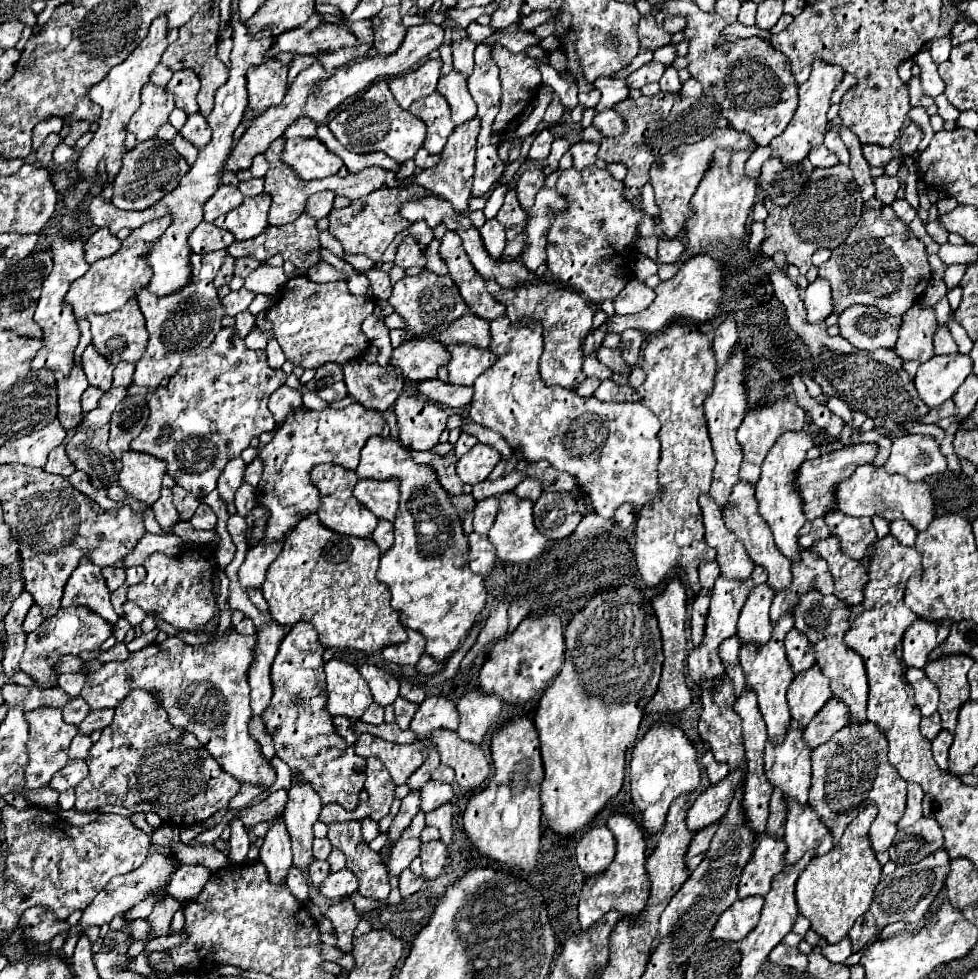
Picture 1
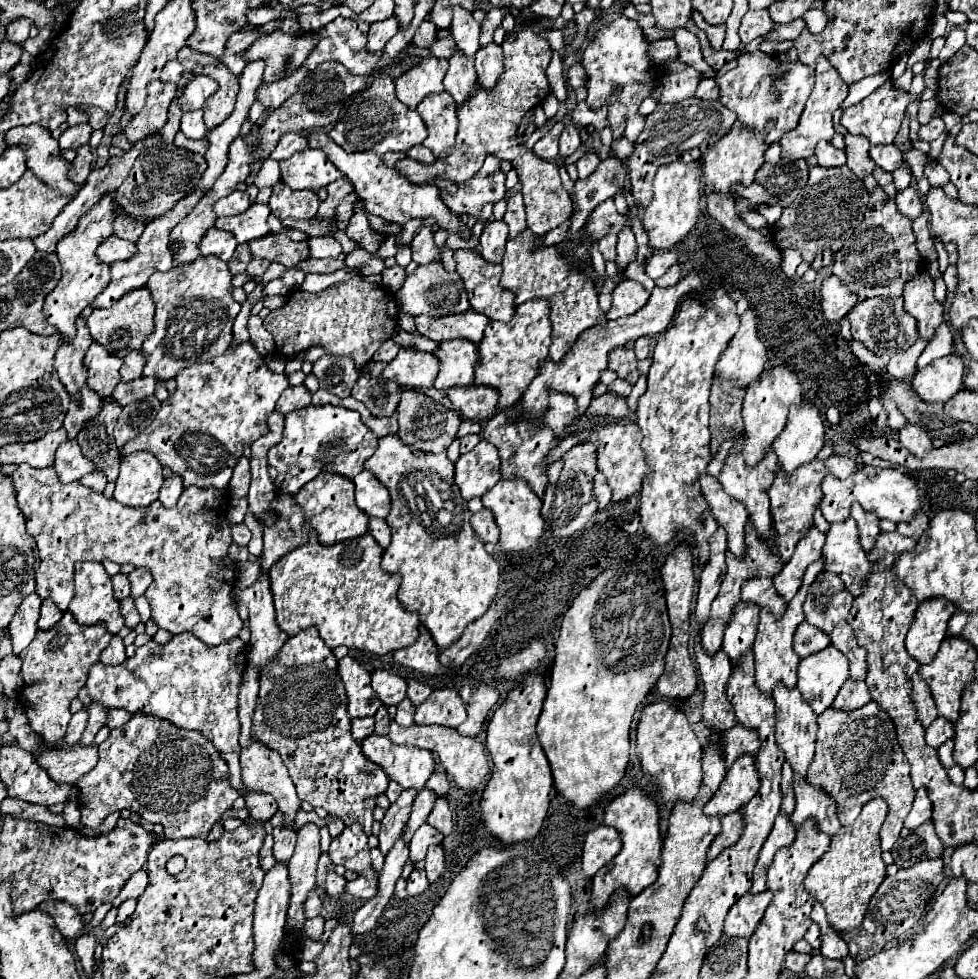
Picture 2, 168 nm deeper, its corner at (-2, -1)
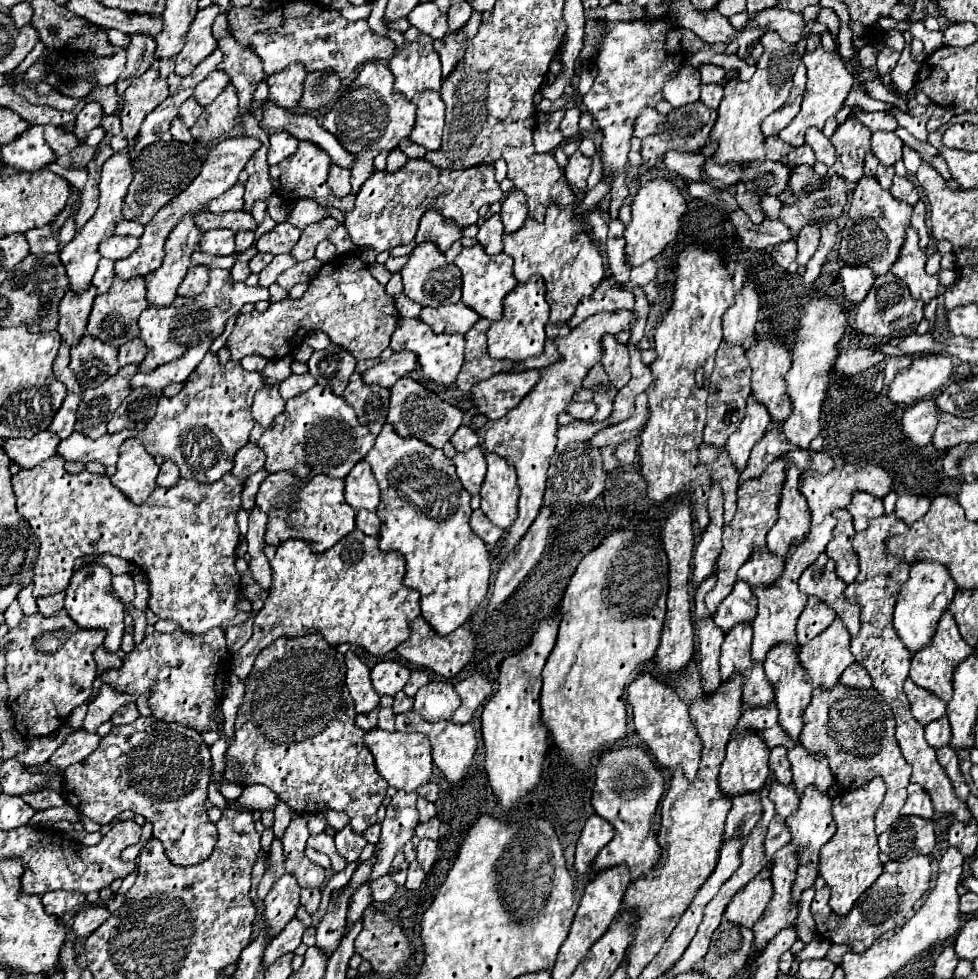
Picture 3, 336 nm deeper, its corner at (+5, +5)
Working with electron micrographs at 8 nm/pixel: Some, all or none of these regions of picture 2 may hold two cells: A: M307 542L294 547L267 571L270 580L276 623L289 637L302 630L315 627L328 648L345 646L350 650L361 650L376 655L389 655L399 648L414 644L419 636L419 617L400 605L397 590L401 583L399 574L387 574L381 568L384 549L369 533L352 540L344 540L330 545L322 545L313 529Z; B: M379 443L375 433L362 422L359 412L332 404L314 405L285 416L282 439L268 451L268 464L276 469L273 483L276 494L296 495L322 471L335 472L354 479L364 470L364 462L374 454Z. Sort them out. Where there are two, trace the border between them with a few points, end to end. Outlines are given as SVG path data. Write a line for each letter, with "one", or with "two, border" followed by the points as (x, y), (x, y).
A: one
B: one

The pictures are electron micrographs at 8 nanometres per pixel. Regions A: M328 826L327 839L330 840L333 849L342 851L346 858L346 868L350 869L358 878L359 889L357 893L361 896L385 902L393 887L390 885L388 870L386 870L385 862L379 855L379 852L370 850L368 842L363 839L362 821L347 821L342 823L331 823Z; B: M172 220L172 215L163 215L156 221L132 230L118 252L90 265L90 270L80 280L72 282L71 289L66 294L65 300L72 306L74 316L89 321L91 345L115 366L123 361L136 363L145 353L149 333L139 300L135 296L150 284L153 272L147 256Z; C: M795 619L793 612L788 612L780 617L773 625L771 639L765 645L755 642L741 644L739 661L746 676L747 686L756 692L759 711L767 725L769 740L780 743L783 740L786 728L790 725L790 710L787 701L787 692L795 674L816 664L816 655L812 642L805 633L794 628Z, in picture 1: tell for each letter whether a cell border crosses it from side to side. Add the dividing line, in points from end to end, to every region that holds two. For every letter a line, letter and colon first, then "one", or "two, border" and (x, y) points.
A: one
B: two, border (134, 297), (131, 296), (115, 310), (104, 312), (92, 311), (86, 317)
C: two, border (793, 627), (785, 635), (784, 649), (789, 665), (795, 673)

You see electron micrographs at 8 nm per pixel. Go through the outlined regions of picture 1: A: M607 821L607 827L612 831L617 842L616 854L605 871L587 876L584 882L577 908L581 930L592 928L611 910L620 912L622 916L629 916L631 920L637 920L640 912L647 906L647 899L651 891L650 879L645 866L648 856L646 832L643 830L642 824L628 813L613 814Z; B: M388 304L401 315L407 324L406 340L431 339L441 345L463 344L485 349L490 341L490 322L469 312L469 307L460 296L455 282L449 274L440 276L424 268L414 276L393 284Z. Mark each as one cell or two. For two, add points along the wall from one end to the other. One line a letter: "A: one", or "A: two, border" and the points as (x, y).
A: one
B: two, border (467, 311), (456, 318), (435, 339)

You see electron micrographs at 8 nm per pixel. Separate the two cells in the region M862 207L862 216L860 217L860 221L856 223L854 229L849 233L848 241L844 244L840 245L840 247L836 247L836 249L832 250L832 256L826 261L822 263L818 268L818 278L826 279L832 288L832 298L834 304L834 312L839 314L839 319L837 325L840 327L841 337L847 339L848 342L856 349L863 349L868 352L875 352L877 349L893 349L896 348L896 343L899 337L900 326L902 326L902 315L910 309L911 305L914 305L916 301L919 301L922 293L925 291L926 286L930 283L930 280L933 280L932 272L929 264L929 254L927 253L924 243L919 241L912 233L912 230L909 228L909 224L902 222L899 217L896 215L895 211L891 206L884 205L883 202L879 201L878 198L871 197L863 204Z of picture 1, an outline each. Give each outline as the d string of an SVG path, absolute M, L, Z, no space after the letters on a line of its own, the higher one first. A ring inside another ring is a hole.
M871 197L863 204L862 216L849 233L848 241L832 250L832 256L818 268L818 278L826 279L832 288L834 312L842 314L846 307L863 304L878 307L881 313L902 316L911 305L919 301L926 286L933 280L929 264L929 254L924 243L919 241L902 222L891 206L884 205L878 198Z
M853 304L839 314L837 325L841 329L841 337L847 339L856 349L868 352L875 352L877 349L883 348L895 350L900 326L902 326L902 317L881 313L876 306Z

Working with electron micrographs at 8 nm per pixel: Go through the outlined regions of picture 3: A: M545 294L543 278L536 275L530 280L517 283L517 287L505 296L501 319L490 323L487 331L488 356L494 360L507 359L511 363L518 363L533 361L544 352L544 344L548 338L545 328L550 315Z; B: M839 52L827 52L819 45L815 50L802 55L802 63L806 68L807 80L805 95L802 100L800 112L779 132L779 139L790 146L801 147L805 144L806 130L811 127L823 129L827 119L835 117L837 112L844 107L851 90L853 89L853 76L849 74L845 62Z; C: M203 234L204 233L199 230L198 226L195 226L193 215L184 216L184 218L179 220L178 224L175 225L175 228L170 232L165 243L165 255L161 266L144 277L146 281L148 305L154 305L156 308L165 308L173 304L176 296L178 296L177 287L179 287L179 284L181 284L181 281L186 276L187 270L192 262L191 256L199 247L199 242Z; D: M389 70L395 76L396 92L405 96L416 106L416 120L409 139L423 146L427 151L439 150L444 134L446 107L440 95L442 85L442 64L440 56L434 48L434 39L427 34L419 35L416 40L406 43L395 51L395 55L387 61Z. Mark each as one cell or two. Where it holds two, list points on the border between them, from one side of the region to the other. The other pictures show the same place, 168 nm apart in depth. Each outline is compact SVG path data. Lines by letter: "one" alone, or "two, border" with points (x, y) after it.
A: one
B: one
C: one
D: two, border (439, 91), (430, 89), (418, 91), (411, 100)

